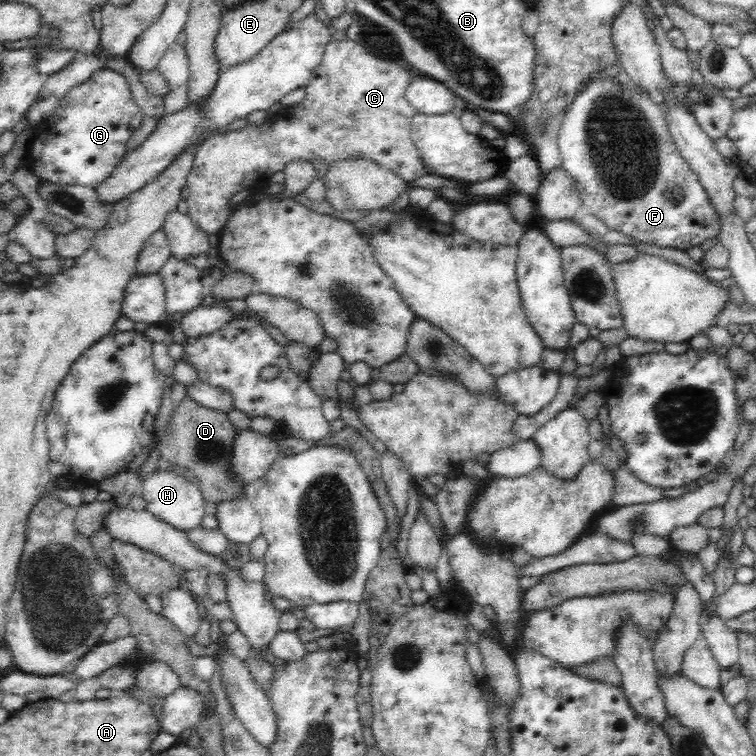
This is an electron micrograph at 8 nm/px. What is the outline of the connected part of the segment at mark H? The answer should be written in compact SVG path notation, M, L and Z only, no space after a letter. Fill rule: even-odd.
M172 467L164 471L156 471L148 478L144 478L142 482L141 494L146 501L146 510L155 514L160 520L167 522L183 531L201 526L204 514L204 504L201 490L196 484L192 484L190 480L186 480L184 476L176 474Z

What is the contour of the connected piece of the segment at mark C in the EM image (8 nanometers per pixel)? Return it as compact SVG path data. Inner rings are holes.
M331 40L326 45L320 64L314 68L305 86L305 97L297 105L290 107L287 116L283 111L280 118L276 118L270 126L265 121L257 127L248 123L239 131L227 130L224 134L212 135L198 146L186 182L189 190L189 218L204 233L217 237L230 216L229 201L234 194L252 187L254 183L275 172L283 171L286 165L296 159L313 162L316 158L323 158L331 163L348 157L366 157L398 173L405 181L413 181L429 174L411 137L411 122L417 111L406 100L405 90L413 75L394 62L386 64L386 60L370 54L358 41Z

